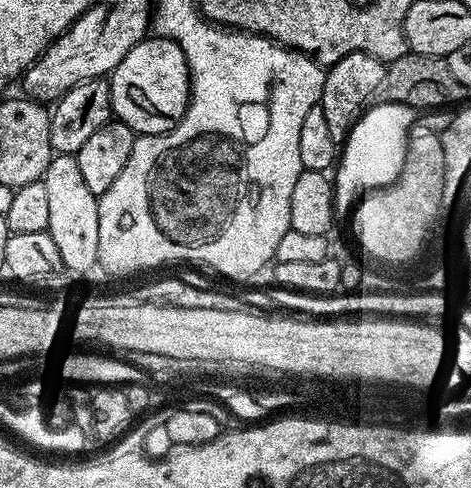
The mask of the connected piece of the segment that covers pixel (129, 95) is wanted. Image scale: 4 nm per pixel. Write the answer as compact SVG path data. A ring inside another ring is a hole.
M149 35L114 65L110 73L112 110L115 119L141 136L161 136L174 130L188 108L190 77L188 63L178 42L165 36Z

